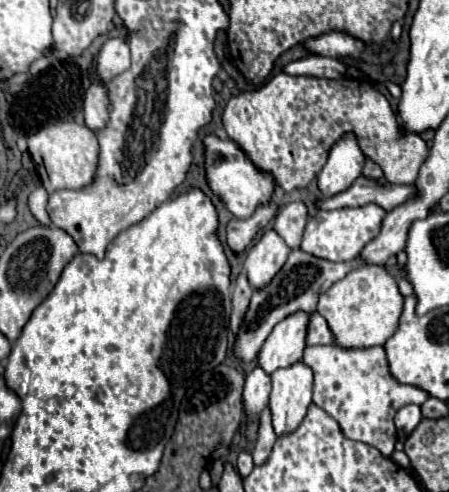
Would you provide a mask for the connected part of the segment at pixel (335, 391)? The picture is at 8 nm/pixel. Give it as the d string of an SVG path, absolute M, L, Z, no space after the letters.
M308 346L302 362L314 372L314 396L312 402L326 410L342 428L344 436L378 448L384 456L394 452L396 428L394 414L406 404L424 404L430 396L416 386L398 384L388 370L386 354L382 346L364 350L346 350L340 346Z

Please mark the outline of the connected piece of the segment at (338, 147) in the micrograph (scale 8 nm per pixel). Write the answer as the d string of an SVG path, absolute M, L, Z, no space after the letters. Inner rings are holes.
M352 134L344 136L330 150L328 162L318 174L318 188L324 198L332 198L332 194L340 194L340 190L348 190L352 182L362 174L364 154L358 148L358 142Z

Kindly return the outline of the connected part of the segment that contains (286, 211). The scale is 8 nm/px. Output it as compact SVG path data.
M290 202L280 208L274 228L290 248L298 248L302 242L302 232L304 232L306 220L308 220L306 204L304 202Z

